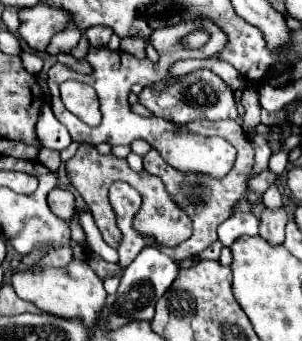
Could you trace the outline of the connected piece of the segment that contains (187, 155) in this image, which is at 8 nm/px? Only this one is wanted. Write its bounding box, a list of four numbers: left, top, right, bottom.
[48,20,236,179]

